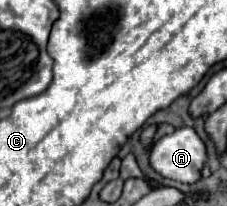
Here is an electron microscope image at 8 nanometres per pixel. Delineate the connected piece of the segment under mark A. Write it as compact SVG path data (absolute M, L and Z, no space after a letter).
M177 128L153 144L149 162L163 178L195 184L207 164L207 146L193 128Z

